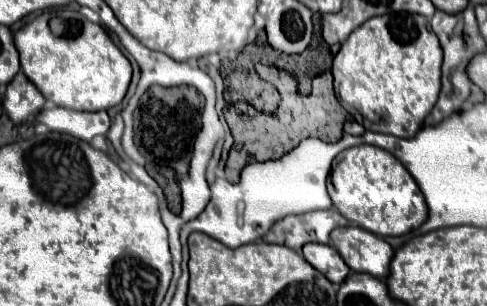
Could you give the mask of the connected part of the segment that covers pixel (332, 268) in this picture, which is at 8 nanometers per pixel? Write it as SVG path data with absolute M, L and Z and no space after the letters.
M304 244L302 256L308 264L312 264L334 284L340 284L350 272L350 268L340 258L340 254L328 244Z

